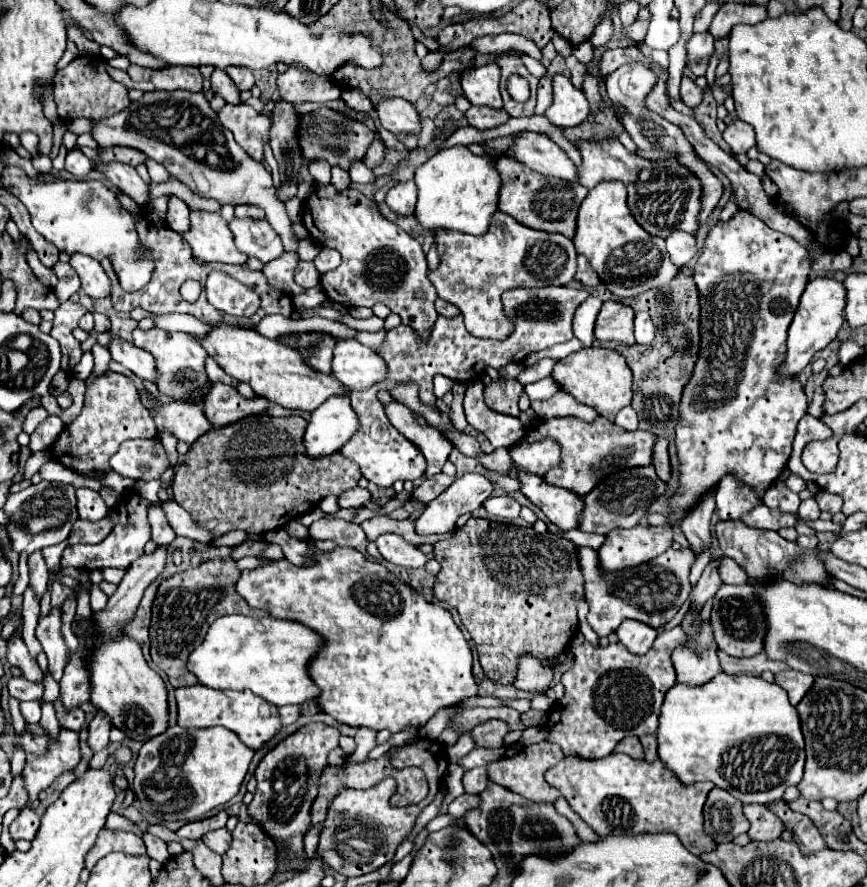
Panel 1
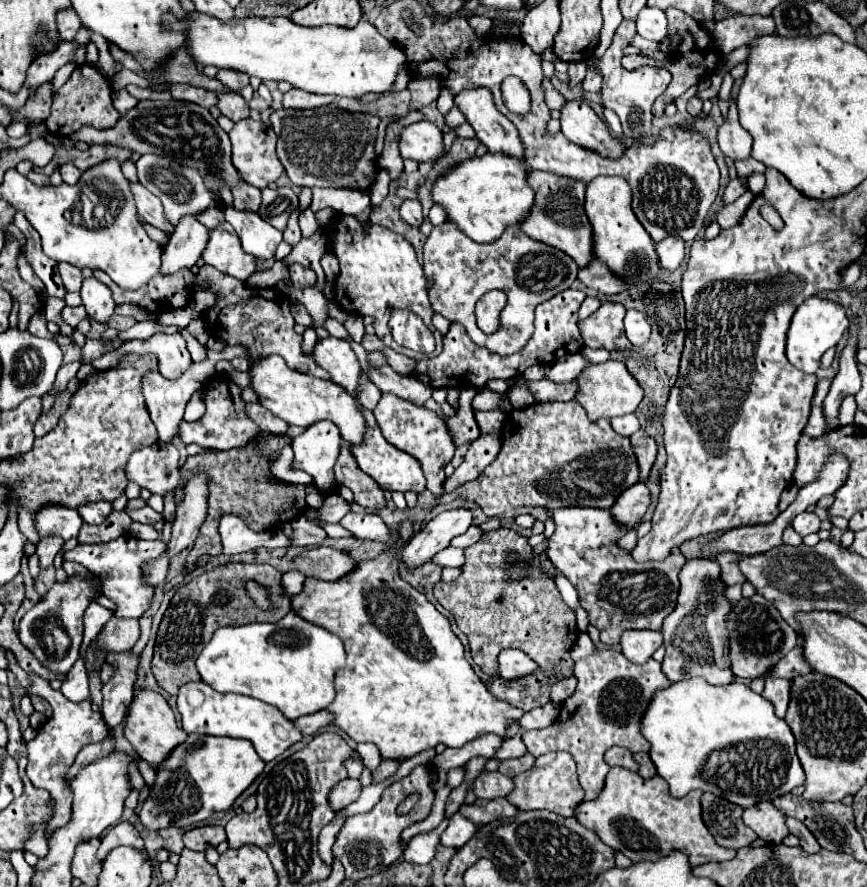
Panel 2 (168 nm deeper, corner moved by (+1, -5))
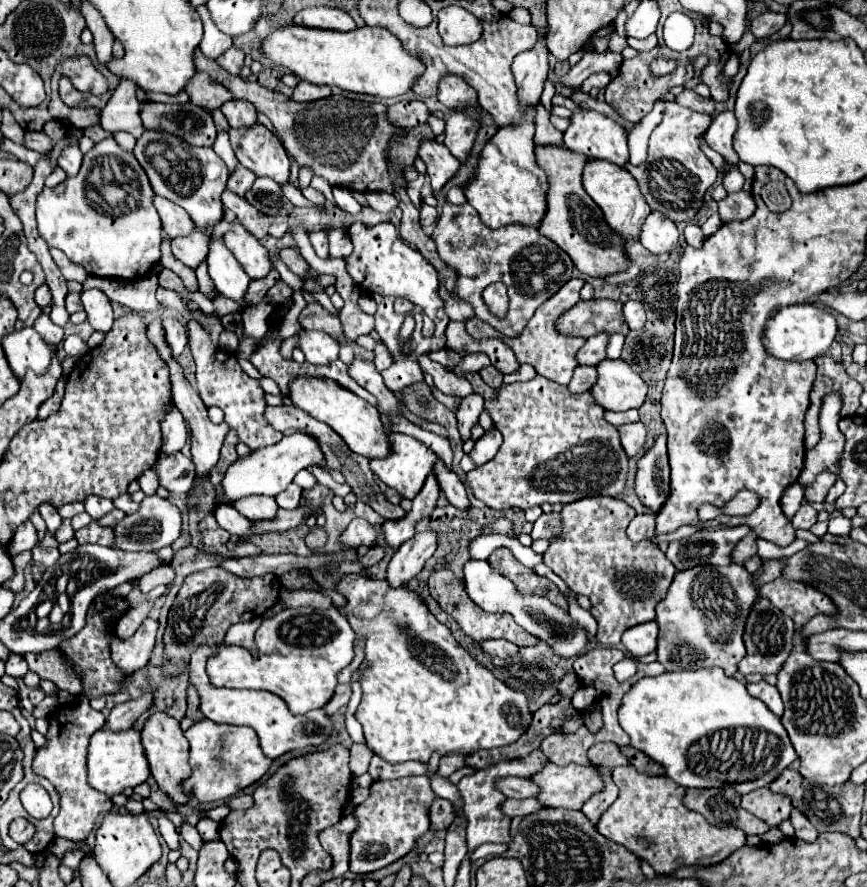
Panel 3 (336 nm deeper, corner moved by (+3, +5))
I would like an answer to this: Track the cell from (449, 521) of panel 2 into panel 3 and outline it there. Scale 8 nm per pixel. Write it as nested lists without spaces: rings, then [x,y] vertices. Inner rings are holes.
[[[422,532],[406,540],[396,550],[396,554],[388,564],[386,582],[392,588],[406,586],[424,568],[424,562],[434,554],[434,550],[436,550],[436,534],[432,532]]]

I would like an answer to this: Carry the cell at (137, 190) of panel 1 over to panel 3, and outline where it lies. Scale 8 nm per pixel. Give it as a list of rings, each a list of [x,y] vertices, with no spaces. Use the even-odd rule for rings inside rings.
[[[156,196],[154,206],[162,218],[162,230],[170,240],[180,238],[180,236],[188,236],[194,230],[194,222],[190,220],[188,212],[182,210],[180,206],[176,206],[174,202],[170,202],[162,196]]]

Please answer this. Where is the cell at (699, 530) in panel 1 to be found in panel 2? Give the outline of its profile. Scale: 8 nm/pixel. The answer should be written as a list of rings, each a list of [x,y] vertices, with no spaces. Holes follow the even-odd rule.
[[[702,556],[690,558],[680,572],[678,606],[662,626],[666,644],[662,672],[670,682],[700,676],[710,684],[730,684],[734,678],[728,660],[728,630],[724,626],[724,616],[732,604],[724,598],[724,584],[718,578],[718,562]]]

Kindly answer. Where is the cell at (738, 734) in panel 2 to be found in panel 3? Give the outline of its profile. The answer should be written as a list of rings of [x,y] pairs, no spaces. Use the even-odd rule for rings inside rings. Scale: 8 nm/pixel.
[[[720,668],[680,670],[640,678],[628,694],[624,694],[618,718],[630,736],[630,746],[662,764],[666,774],[684,788],[732,786],[738,794],[748,794],[768,786],[798,758],[780,718],[776,718],[764,702],[752,698],[742,682],[728,678]]]

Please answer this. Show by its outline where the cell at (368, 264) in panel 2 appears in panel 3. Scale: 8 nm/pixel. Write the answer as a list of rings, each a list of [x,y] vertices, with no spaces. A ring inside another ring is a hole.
[[[356,222],[348,228],[350,240],[354,244],[354,252],[346,258],[346,268],[348,274],[354,278],[354,282],[360,288],[368,288],[368,294],[376,300],[378,304],[378,314],[374,314],[376,318],[376,332],[380,334],[382,342],[390,348],[392,354],[400,354],[398,352],[398,340],[396,340],[396,330],[390,330],[392,322],[394,322],[394,298],[402,296],[408,298],[410,302],[414,302],[416,306],[420,306],[424,310],[426,316],[430,316],[436,324],[434,336],[432,336],[432,344],[430,340],[422,340],[420,342],[420,350],[414,352],[412,356],[420,356],[420,354],[428,354],[430,346],[432,350],[442,350],[446,344],[446,336],[444,330],[450,322],[450,318],[444,312],[444,302],[438,296],[438,272],[434,270],[434,266],[430,262],[426,262],[426,258],[412,246],[408,246],[406,242],[402,242],[402,238],[398,236],[398,230],[392,224],[378,224],[372,228],[366,228],[364,224]]]

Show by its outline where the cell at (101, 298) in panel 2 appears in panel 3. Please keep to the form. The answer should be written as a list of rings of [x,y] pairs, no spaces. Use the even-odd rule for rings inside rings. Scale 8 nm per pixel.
[[[86,290],[82,292],[82,304],[88,314],[88,322],[96,332],[108,332],[112,330],[112,304],[100,290]]]

